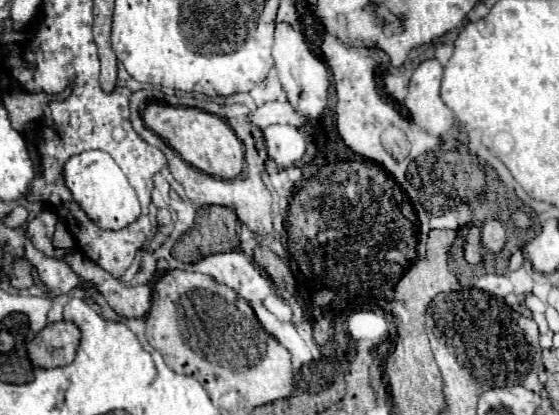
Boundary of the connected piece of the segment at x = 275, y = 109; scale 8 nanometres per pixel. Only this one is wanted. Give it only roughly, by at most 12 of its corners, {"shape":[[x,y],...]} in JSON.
{"shape":[[289,101],[257,107],[251,121],[259,129],[287,123],[303,127],[313,119],[297,113]]}

